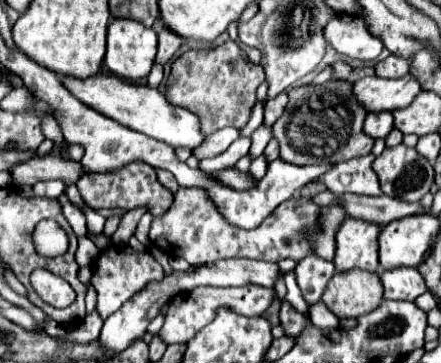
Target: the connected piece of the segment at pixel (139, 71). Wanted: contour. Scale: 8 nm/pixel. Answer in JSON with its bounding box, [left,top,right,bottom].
[105,20,157,80]

